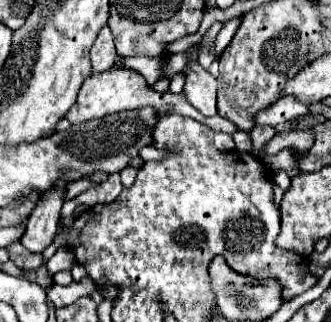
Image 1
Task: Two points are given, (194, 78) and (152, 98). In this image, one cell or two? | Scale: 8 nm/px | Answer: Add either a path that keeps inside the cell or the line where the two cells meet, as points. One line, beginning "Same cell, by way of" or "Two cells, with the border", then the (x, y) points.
Two cells, with the border (182, 92), (183, 94), (185, 94), (185, 98), (201, 114), (205, 115), (206, 117), (213, 117), (217, 115)

